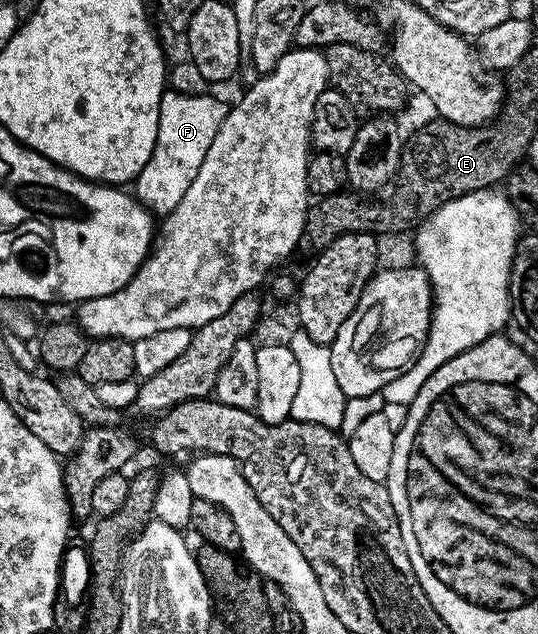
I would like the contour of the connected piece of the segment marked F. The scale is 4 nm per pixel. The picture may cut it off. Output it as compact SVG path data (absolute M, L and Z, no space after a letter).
M172 89L163 92L153 153L149 161L145 161L145 169L141 169L139 176L133 180L135 198L152 216L165 217L173 209L177 209L181 197L185 197L185 193L188 192L189 185L193 185L193 177L197 177L197 169L201 169L201 161L205 161L209 145L213 145L213 137L217 137L221 121L225 121L229 110L228 104L214 99L212 95L190 95Z

